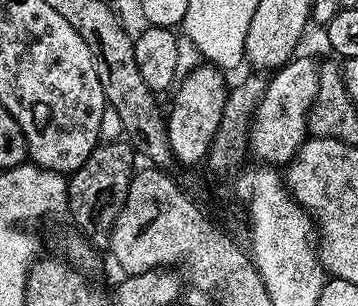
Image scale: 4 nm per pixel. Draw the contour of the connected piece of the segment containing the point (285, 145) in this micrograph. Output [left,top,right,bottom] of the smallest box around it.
[250,57,320,164]

